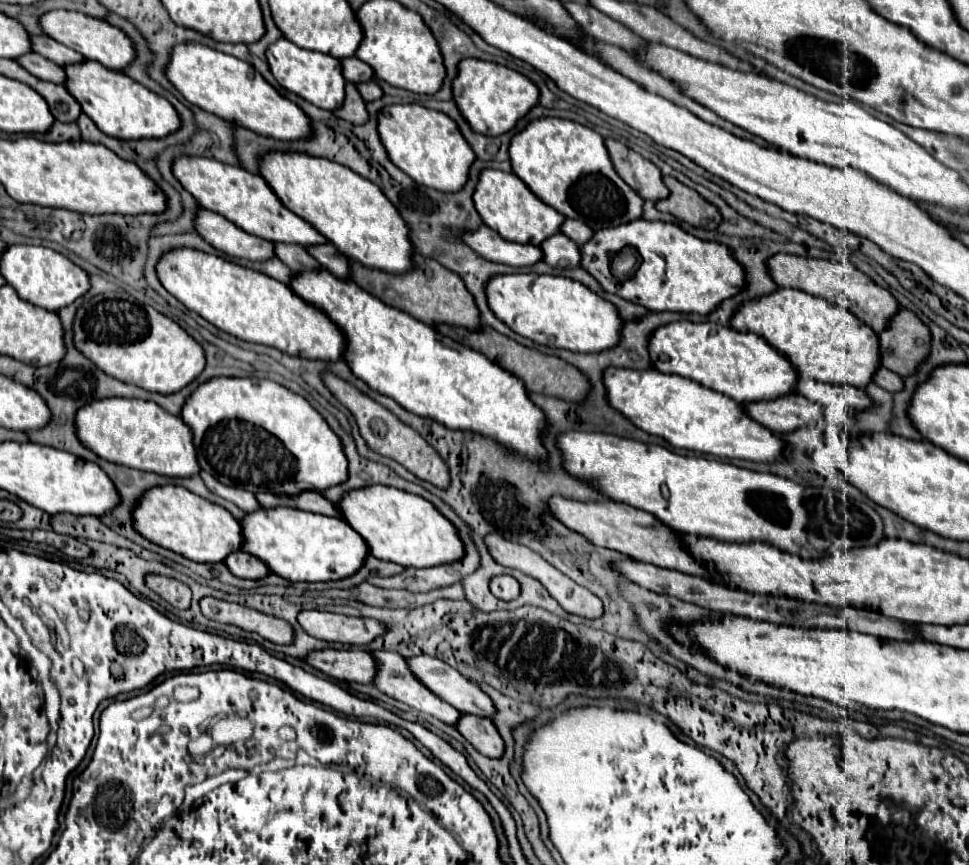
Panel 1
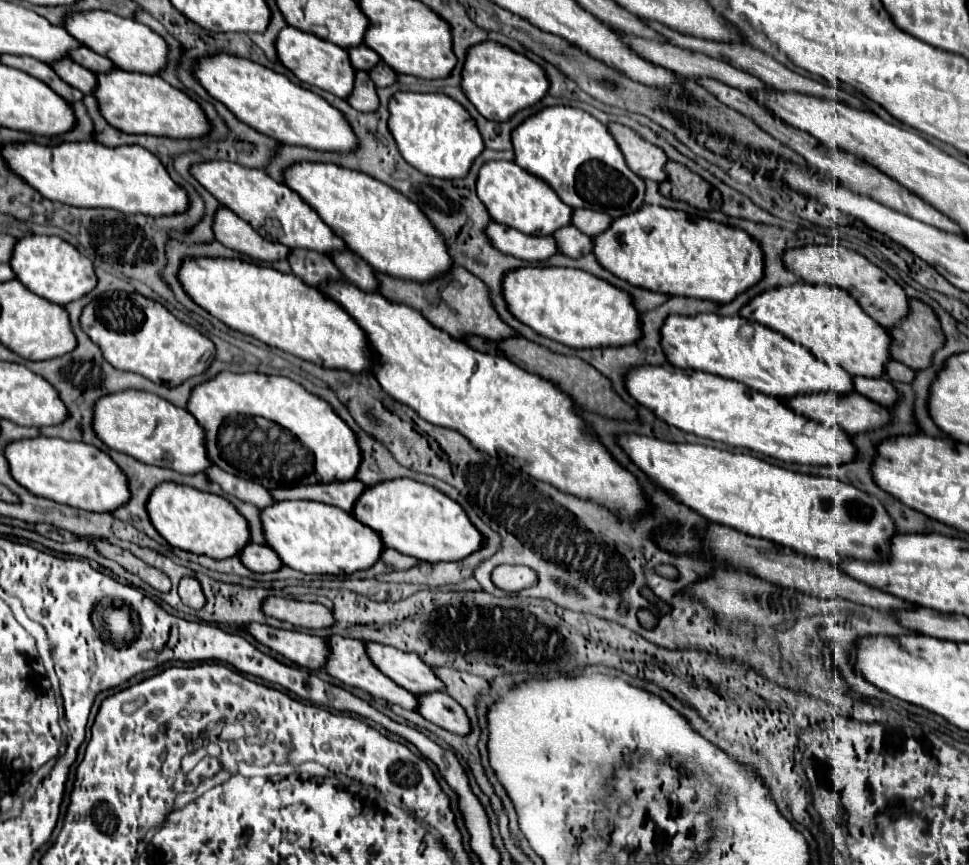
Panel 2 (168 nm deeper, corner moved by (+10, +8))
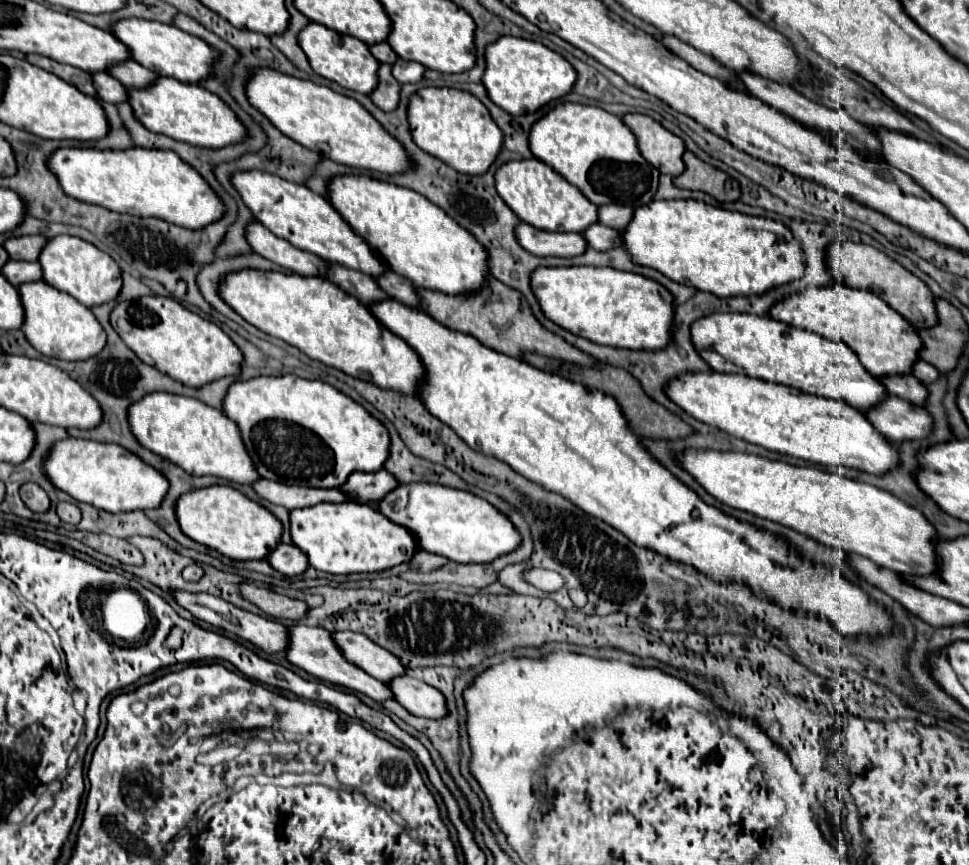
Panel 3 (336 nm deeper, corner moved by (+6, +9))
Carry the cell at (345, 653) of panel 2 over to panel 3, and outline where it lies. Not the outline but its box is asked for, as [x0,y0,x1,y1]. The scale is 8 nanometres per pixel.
[284,623,390,701]

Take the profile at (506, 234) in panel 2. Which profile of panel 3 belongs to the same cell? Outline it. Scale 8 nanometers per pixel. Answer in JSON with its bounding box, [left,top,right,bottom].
[518,223,588,257]

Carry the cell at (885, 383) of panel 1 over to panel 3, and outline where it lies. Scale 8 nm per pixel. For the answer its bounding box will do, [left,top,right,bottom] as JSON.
[912,359,940,385]

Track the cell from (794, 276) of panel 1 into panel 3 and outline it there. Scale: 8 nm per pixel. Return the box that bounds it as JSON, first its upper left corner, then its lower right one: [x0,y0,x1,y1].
[826,241,938,329]

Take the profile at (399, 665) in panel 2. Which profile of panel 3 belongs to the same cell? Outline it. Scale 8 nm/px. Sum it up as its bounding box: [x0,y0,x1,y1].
[332,631,404,683]

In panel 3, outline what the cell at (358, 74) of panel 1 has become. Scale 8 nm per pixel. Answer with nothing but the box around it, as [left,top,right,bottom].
[370,41,398,65]

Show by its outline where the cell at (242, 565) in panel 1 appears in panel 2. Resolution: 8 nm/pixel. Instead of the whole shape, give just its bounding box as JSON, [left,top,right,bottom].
[238,544,282,572]

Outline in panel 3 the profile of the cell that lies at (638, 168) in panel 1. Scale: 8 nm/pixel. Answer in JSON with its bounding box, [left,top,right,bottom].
[622,113,686,177]

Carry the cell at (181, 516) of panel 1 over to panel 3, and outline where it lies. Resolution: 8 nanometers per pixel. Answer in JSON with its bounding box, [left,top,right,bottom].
[176,485,284,561]

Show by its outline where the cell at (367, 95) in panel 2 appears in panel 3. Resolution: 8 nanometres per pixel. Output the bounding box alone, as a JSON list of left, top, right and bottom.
[370,63,402,111]

